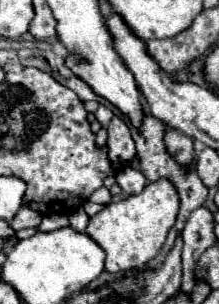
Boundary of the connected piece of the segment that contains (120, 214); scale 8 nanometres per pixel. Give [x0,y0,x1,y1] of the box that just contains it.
[86,181,180,275]

